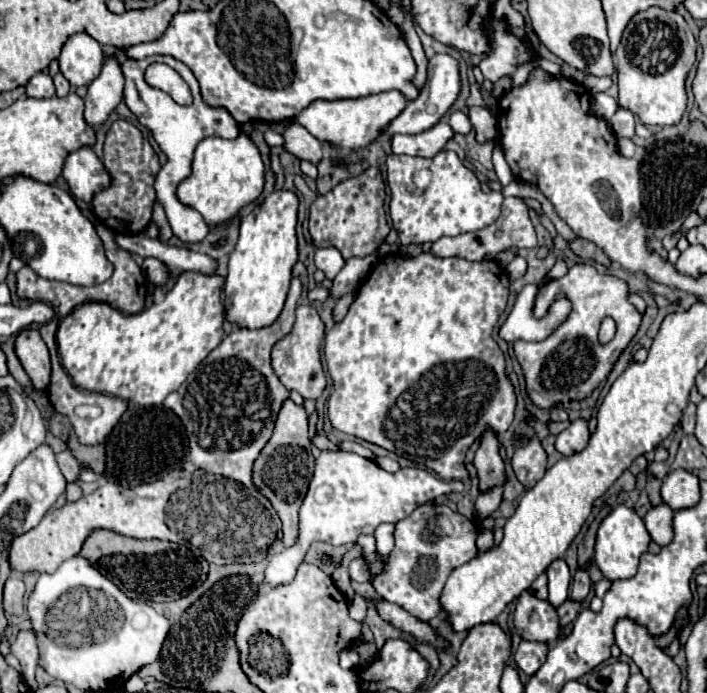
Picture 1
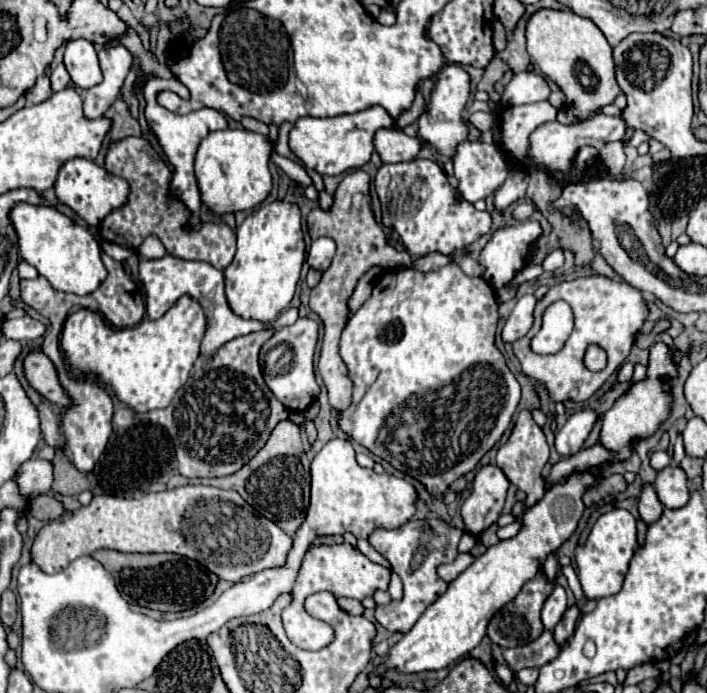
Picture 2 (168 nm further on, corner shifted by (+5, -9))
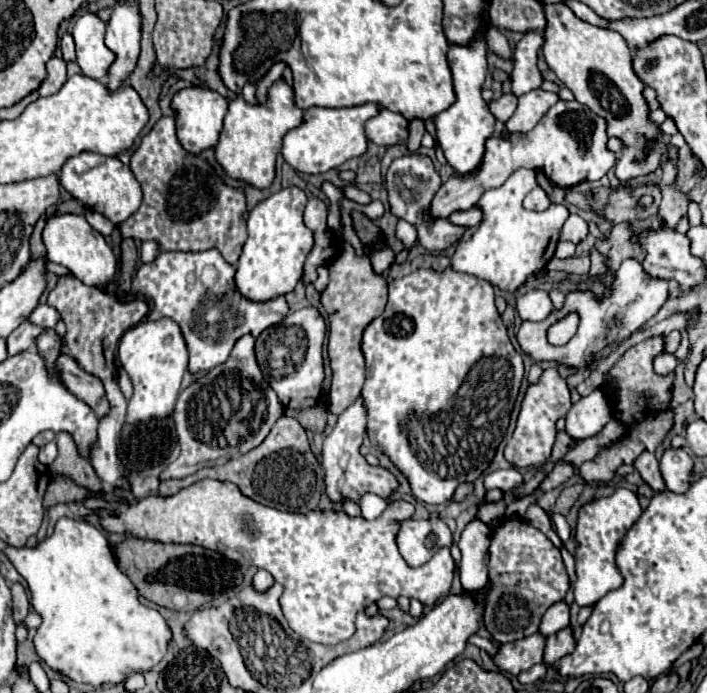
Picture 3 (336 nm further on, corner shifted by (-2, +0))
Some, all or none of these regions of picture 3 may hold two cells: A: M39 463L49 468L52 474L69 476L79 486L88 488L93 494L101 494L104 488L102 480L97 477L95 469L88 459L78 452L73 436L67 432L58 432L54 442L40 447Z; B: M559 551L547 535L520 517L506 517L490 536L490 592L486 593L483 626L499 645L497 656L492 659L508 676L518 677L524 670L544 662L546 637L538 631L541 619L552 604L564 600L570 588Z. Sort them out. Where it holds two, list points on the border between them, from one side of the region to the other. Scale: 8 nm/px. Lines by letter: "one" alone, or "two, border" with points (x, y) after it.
A: two, border (55, 441), (57, 455), (48, 467)
B: two, border (538, 631), (523, 638), (514, 639), (511, 642), (499, 645)

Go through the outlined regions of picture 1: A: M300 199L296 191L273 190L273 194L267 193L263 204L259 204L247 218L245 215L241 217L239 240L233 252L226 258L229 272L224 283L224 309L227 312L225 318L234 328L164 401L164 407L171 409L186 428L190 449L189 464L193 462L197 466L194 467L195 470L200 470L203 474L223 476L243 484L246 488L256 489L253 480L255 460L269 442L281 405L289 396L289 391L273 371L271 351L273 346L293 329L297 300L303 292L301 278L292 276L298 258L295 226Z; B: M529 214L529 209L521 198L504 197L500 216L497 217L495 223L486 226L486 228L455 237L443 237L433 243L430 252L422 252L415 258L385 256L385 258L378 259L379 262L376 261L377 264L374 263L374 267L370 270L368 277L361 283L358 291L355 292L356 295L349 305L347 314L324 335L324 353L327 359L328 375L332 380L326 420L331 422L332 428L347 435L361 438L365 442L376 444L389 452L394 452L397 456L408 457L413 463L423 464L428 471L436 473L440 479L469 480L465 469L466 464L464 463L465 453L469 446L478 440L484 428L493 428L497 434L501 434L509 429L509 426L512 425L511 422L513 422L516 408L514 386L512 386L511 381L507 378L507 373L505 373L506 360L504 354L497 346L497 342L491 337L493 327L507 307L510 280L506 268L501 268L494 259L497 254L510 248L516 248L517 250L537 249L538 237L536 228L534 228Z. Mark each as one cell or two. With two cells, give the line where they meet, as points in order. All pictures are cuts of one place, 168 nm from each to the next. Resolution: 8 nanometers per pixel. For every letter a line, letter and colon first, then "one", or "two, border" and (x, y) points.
A: two, border (292, 276), (280, 314), (272, 323), (259, 329), (238, 326), (234, 328)
B: two, border (430, 252), (434, 255), (458, 256), (469, 260), (493, 259)

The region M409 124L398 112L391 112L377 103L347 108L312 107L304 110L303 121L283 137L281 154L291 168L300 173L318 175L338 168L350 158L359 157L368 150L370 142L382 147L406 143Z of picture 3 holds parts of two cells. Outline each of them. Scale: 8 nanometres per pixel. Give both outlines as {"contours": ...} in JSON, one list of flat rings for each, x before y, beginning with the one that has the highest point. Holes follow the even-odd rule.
{"contours":[[[373,102,347,108,312,107,304,110,301,125,283,137,280,153,285,158,284,162,300,173,318,175,365,154,370,144,365,134,366,121,377,116,381,110,382,107]],[[382,108,377,116,366,121,365,134,370,142,382,147,392,147,402,142,406,143,409,124,398,112]]]}

